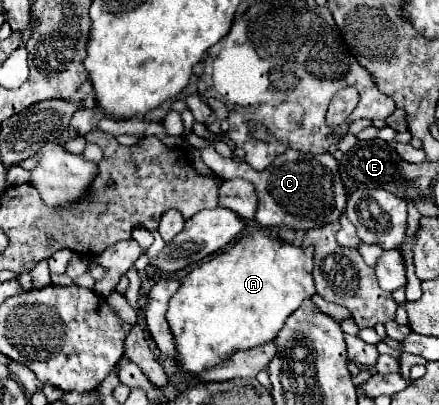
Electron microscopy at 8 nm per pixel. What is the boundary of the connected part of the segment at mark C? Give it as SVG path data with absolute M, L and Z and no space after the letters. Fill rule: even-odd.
M206 147L200 151L202 161L214 171L214 175L220 180L228 180L235 177L246 179L254 183L258 193L258 211L256 221L264 227L290 227L290 229L316 229L320 225L334 223L342 217L348 193L344 189L338 161L332 155L310 155L310 153L296 153L294 149L288 149L280 157L274 159L274 163L264 171L254 171L244 161L234 161L218 155L214 147Z

